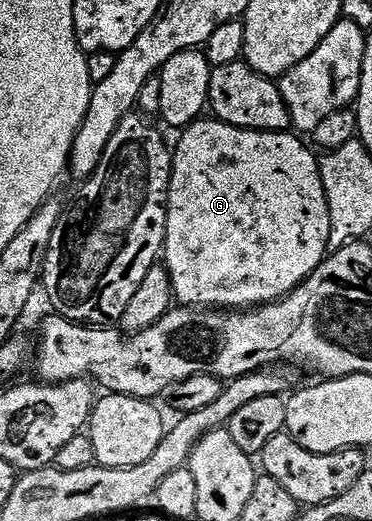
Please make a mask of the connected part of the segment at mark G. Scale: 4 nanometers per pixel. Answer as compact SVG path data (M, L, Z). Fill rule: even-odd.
M201 117L197 119L196 122L189 123L187 127L179 132L179 135L180 140L178 140L177 143L174 143L174 150L172 151L172 176L170 177L170 185L168 186L168 220L166 221L166 237L164 238L164 250L162 252L162 263L163 266L167 267L168 272L170 273L172 294L175 302L186 307L251 309L266 303L272 303L275 299L283 299L285 295L289 295L289 293L291 293L302 281L306 281L306 277L310 277L310 273L314 273L314 269L318 269L318 265L329 254L328 238L330 237L330 209L326 205L326 189L322 185L320 159L318 158L317 152L313 150L307 142L304 144L302 140L295 139L295 137L300 137L297 137L295 134L289 133L288 131L251 131L250 129L238 129L234 125L226 125L221 119L215 117Z

